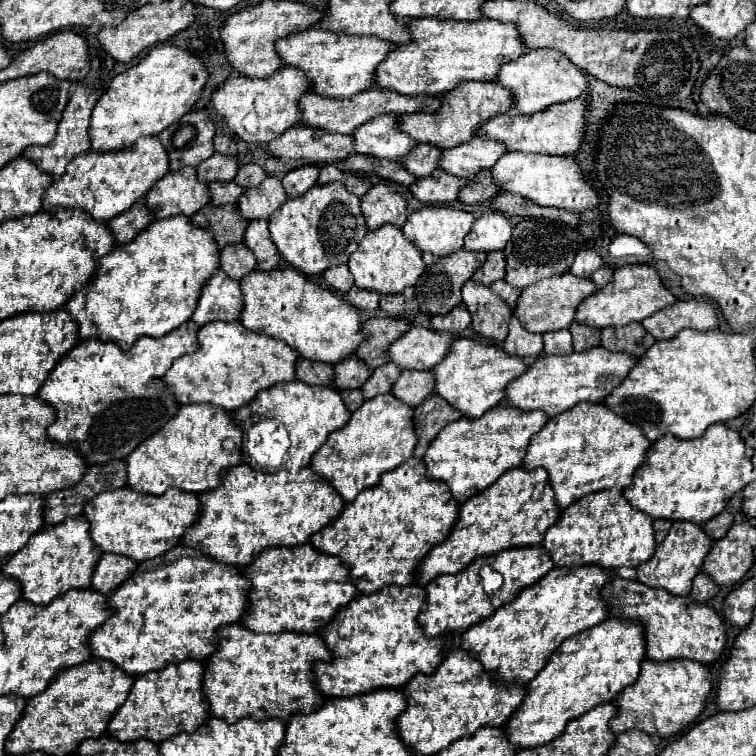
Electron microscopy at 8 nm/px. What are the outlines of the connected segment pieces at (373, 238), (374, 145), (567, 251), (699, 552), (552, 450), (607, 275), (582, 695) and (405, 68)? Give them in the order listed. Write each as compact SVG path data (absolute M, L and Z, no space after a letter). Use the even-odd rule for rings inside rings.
M383 224L379 230L369 232L359 244L359 248L347 260L347 266L355 278L355 286L363 290L373 290L379 294L403 292L407 286L413 286L419 274L423 274L425 270L421 252L411 242L407 242L407 238L397 226L391 226L391 224Z
M395 114L375 116L369 122L355 128L351 136L357 154L387 158L387 160L401 158L403 154L407 154L407 150L411 150L411 146L417 144L407 134L399 132Z
M521 220L513 228L513 236L507 242L503 254L507 260L505 268L505 282L515 286L515 288L527 288L533 282L539 282L549 276L557 276L569 270L575 254L577 254L577 244L581 236L575 228L571 228L565 222L559 220Z
M673 522L667 538L657 546L653 558L643 566L637 566L637 580L651 588L665 588L673 596L687 596L695 574L701 570L703 558L711 548L711 540L703 534L701 526L691 522Z
M581 402L571 410L549 418L547 424L531 438L527 456L523 460L525 470L543 466L549 474L549 484L555 492L555 502L561 510L571 506L575 500L611 488L629 486L635 468L643 462L643 454L651 442L643 438L637 426L611 414L603 404Z
M601 266L601 268L591 276L591 280L593 280L593 284L595 284L597 288L603 288L605 284L611 282L611 276L613 276L613 268L611 268L611 266Z
M605 620L563 642L549 658L543 670L527 684L521 706L503 724L505 738L517 748L535 748L563 734L565 724L591 708L611 702L619 690L635 682L641 670L643 630L637 622Z
M415 18L407 24L411 42L395 46L387 52L385 60L375 70L375 88L395 90L399 94L425 94L437 96L453 90L459 82L479 80L491 82L503 62L515 60L517 54L527 50L515 26L497 20L439 20Z

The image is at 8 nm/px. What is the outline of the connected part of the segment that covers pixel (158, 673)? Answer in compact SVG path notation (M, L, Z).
M199 660L171 662L163 670L153 670L135 678L133 688L125 704L111 716L107 734L123 742L131 740L151 740L155 744L173 738L181 732L195 732L211 714L203 706L203 694L199 694L203 678L203 664Z

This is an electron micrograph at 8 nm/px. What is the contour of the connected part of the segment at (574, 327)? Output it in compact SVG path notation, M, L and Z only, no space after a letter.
M573 322L569 326L569 330L573 336L573 350L575 352L583 352L587 348L599 346L599 334L601 334L599 328L591 328L591 326L583 326L583 324Z

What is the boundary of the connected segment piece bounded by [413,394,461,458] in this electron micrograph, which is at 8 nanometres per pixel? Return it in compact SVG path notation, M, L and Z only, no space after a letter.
M433 394L431 400L435 400L435 408L431 408L429 412L425 412L423 406L417 406L415 414L413 414L415 434L419 438L419 442L417 442L415 450L413 450L415 458L423 458L429 442L439 434L439 430L443 426L447 426L449 422L455 422L455 420L461 418L461 414L455 412L455 408L451 408L443 398L439 398L439 396Z

